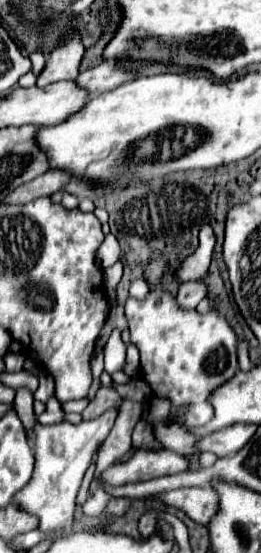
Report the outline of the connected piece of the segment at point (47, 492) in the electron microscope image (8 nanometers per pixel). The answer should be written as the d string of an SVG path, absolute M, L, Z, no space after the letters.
M108 410L96 420L70 424L70 422L58 422L52 426L40 426L36 424L34 430L34 456L36 456L36 468L32 474L32 480L28 486L24 486L16 494L16 504L24 508L26 512L40 518L40 530L42 532L56 532L56 530L68 530L74 520L76 510L76 494L82 484L82 478L92 464L92 458L98 450L98 446L106 440L108 432L112 430L116 420L116 410Z

